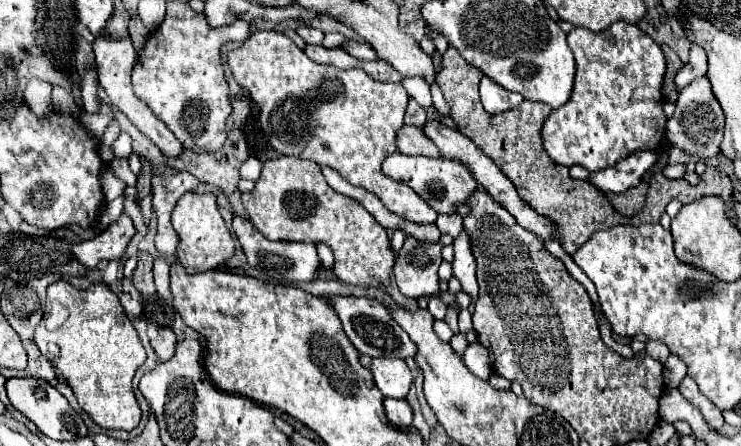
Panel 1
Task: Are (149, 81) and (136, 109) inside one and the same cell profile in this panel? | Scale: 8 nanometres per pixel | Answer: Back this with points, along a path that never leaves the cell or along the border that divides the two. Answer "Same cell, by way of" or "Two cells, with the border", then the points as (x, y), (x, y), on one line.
Two cells, with the border (134, 69), (134, 72), (132, 72), (132, 84), (135, 95), (139, 96), (139, 99), (142, 99), (155, 115)

